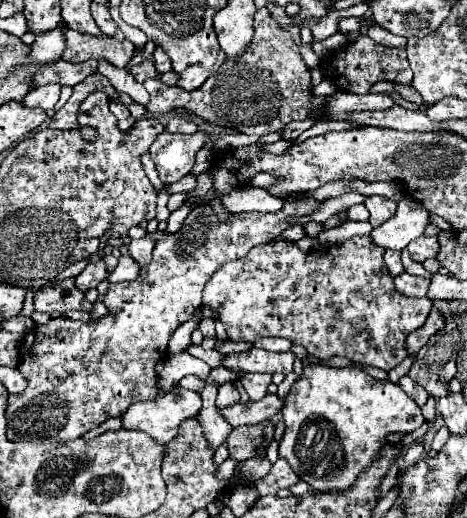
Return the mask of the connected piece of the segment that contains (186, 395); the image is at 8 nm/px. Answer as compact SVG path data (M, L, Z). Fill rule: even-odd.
M174 387L168 393L164 393L164 397L158 397L154 401L138 401L134 405L128 407L128 411L122 415L122 429L128 431L144 431L148 433L156 443L166 445L168 441L172 441L178 433L178 425L184 419L196 417L202 409L202 399L196 391L182 389L182 387Z

